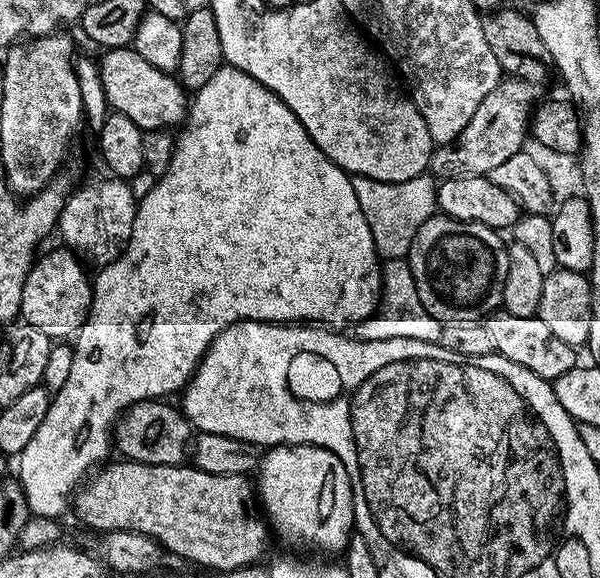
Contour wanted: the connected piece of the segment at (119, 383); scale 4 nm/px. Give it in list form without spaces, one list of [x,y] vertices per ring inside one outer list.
[[[225,63],[218,71],[214,71],[214,76],[208,80],[206,87],[195,90],[180,131],[180,134],[175,134],[176,146],[166,171],[161,177],[153,180],[146,196],[139,198],[130,239],[124,244],[119,257],[103,266],[97,272],[100,274],[94,277],[88,318],[74,334],[74,364],[70,366],[70,375],[61,389],[54,394],[50,411],[46,411],[46,419],[42,419],[37,433],[18,454],[18,480],[24,489],[24,502],[28,505],[31,516],[63,518],[62,515],[67,509],[69,512],[70,498],[85,478],[97,466],[109,460],[108,452],[113,452],[114,449],[114,426],[120,420],[121,413],[139,401],[168,399],[171,398],[171,393],[179,394],[196,374],[196,369],[200,366],[200,361],[212,340],[222,331],[226,331],[226,327],[239,321],[270,321],[273,325],[319,323],[325,327],[355,327],[360,321],[375,314],[381,303],[382,261],[376,254],[370,225],[354,193],[352,177],[317,147],[314,139],[310,139],[306,127],[302,127],[298,115],[294,115],[294,111],[290,111],[290,107],[286,107],[286,103],[282,103],[282,99],[278,99],[274,91],[258,83],[258,79],[246,75],[246,71]]]

